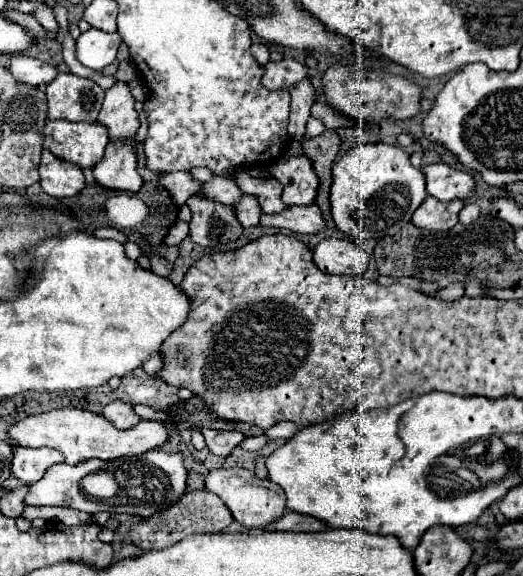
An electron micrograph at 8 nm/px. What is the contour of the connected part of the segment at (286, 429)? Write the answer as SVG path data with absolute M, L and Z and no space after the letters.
M281 422L281 424L275 426L275 430L271 428L271 440L277 440L277 438L289 440L291 436L295 436L295 432L297 432L299 428L301 428L301 426L297 426L297 424L293 424L293 422Z

